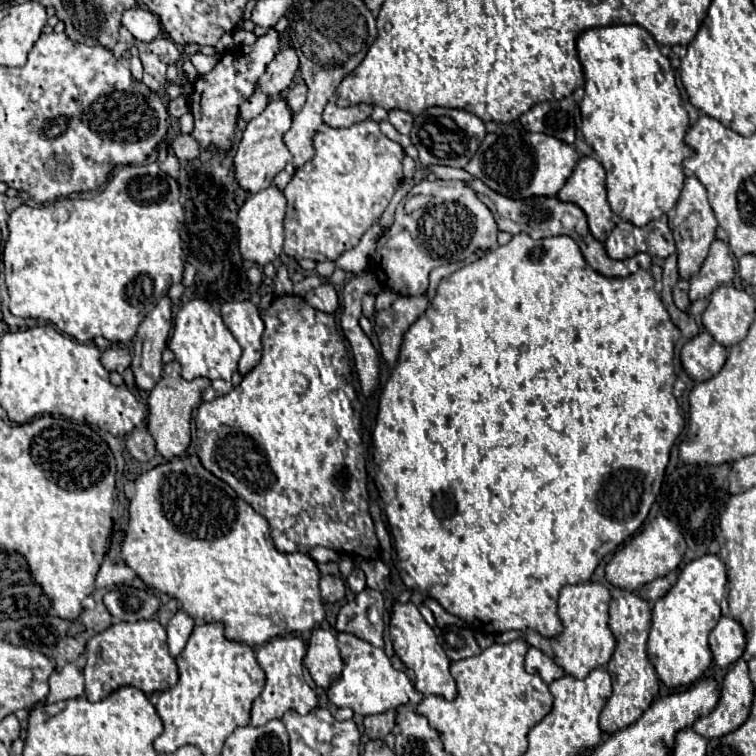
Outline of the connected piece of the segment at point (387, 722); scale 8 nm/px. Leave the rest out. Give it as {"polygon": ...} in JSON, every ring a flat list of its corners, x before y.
{"polygon":[[395,711,365,717,365,733,369,739,385,739,395,727]]}

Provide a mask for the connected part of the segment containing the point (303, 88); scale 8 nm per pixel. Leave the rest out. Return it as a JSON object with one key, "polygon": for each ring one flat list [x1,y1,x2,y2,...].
{"polygon":[[297,83,297,85,293,85,289,89,289,93,287,93,285,99,287,99,287,103,289,103,289,107,291,107,293,113,297,113,303,107,305,95,307,95,307,85,305,83]]}

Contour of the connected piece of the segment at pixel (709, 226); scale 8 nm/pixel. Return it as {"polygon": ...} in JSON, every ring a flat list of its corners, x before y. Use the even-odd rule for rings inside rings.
{"polygon":[[695,175,685,177,685,187,681,191,681,197,675,205,673,217,671,217,671,231,675,237,677,245,677,257,679,257,679,277,689,279,699,273,701,263,707,257,707,251,711,243,715,241,715,231,717,231,717,219,713,215,713,209,707,201,707,189]]}

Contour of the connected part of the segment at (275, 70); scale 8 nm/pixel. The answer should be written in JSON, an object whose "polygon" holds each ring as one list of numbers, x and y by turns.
{"polygon":[[285,47,267,65,265,73,259,79,259,87,269,97,277,97,283,89,289,87,289,83,293,81,293,75,295,75,297,69,299,69,299,57,297,57,295,49,293,47]]}

